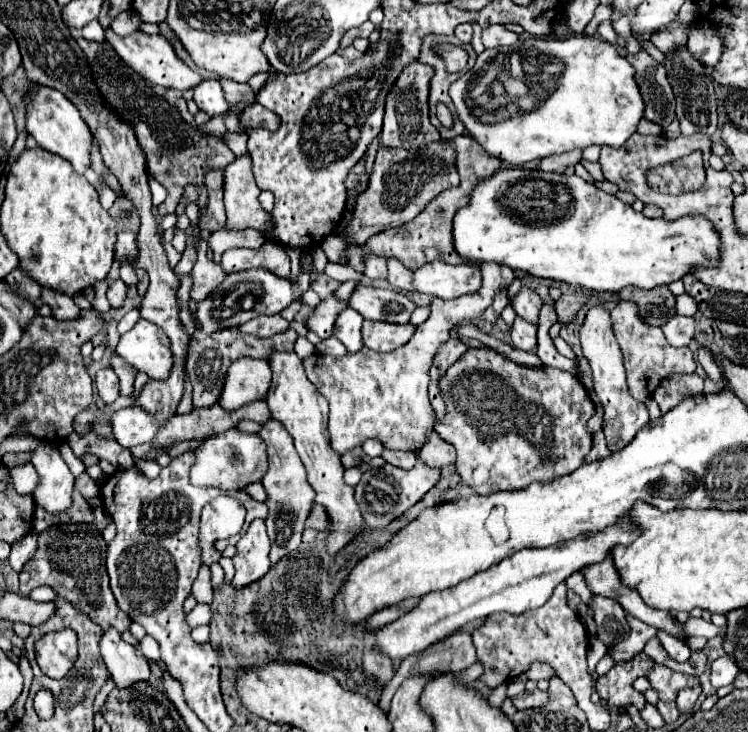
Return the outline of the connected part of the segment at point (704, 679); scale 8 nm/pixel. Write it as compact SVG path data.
M707 671L707 673L704 673L701 677L700 677L700 683L702 685L702 692L698 698L697 703L695 704L695 710L693 711L697 711L700 709L700 706L702 704L702 702L709 696L715 695L716 694L716 689L713 688L713 686L710 683L709 678L709 671Z

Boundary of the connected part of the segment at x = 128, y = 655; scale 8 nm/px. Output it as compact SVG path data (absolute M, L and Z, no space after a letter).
M105 630L99 640L99 648L117 686L131 686L137 680L149 682L151 670L147 658L139 654L131 644L125 644L117 630Z

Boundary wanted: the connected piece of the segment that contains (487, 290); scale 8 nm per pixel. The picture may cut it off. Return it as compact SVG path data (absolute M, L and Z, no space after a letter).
M499 264L481 266L483 284L475 294L459 296L453 300L435 298L429 304L429 318L417 326L413 338L387 354L361 348L357 354L347 356L323 356L313 352L303 360L307 378L329 402L329 436L331 448L343 456L345 452L361 446L367 438L377 438L391 450L411 450L417 452L429 432L433 432L435 412L429 402L427 384L429 368L439 346L451 338L451 328L463 320L475 320L493 304L495 294L507 288L515 280L515 272Z

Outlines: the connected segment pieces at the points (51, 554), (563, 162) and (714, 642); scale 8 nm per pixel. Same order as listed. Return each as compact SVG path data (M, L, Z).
M95 522L91 524L55 524L39 534L35 552L35 572L21 572L21 594L29 594L35 586L51 586L61 598L73 602L79 610L89 614L95 624L113 626L119 632L129 628L131 618L117 606L113 592L109 588L107 576L107 542L97 530Z
M573 150L569 154L557 154L557 156L543 158L537 168L547 170L547 172L565 172L567 166L575 166L577 162L581 162L581 150Z
M716 636L715 638L708 640L704 651L707 655L707 667L709 669L711 662L725 654L723 648L723 638L721 636Z

